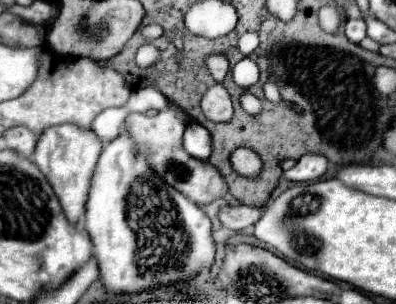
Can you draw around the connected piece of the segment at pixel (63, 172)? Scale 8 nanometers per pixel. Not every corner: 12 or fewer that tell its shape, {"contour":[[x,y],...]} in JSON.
{"contour":[[43,129],[31,159],[71,223],[83,217],[103,143],[91,129]]}

